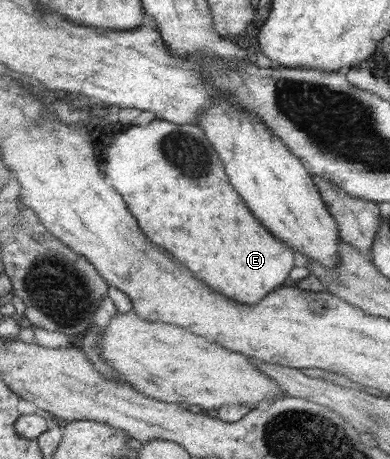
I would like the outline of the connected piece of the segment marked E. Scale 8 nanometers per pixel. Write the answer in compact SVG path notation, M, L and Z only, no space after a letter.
M154 119L145 127L127 126L114 138L106 149L104 174L111 187L127 199L131 215L139 219L139 227L147 231L151 243L167 247L175 259L195 271L203 283L215 287L221 295L239 303L255 305L270 291L277 290L293 269L293 250L286 243L275 239L268 229L251 215L251 211L241 201L241 196L233 191L230 180L225 177L225 165L219 161L217 152L206 140L206 133L195 123L176 124Z

